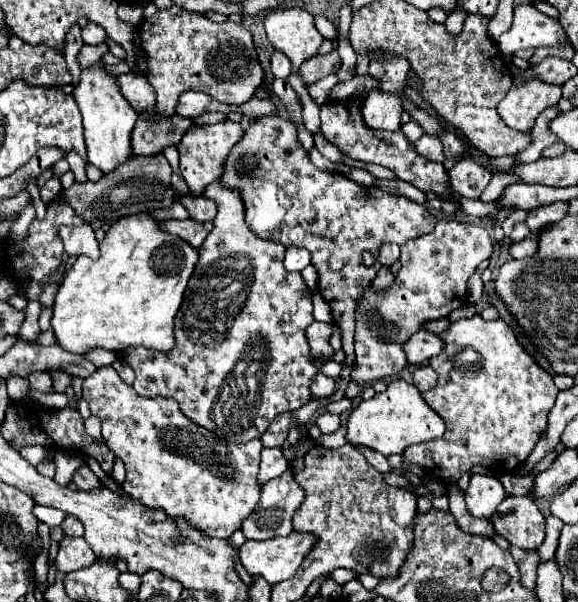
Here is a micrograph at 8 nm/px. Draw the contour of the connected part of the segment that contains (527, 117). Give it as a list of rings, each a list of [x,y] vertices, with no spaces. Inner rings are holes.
[[[511,65],[510,71],[513,73],[513,85],[497,109],[511,129],[529,131],[541,111],[559,103],[561,87],[545,85],[537,77],[527,81],[523,77],[525,71],[514,65]]]

